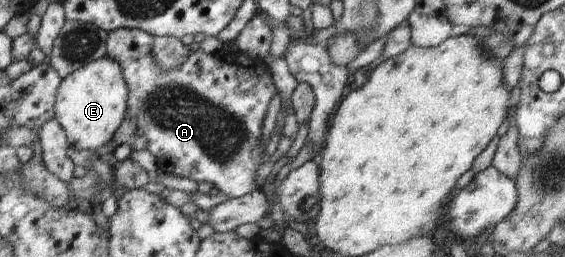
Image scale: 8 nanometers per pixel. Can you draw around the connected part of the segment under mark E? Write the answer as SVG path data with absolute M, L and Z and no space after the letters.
M108 56L80 67L61 80L54 103L55 119L75 150L92 149L107 144L126 118L128 87L120 65Z

